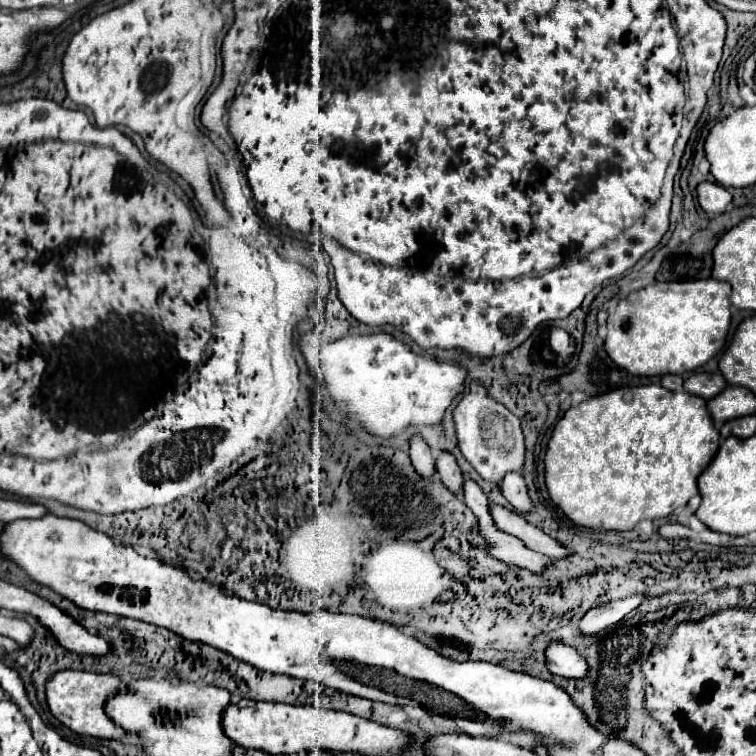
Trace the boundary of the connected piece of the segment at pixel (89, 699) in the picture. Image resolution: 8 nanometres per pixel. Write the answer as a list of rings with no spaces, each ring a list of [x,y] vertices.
[[[64,669],[64,671],[52,673],[46,679],[46,703],[50,713],[74,733],[92,735],[100,739],[116,739],[116,737],[124,737],[124,731],[112,719],[108,719],[102,709],[102,703],[114,693],[114,689],[116,691],[122,689],[122,681],[114,675]]]

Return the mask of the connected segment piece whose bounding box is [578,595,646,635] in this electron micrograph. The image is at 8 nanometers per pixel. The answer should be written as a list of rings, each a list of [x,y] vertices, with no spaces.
[[[632,595],[628,599],[620,599],[620,601],[612,601],[612,603],[604,603],[600,607],[594,607],[590,609],[582,619],[580,619],[580,625],[578,629],[584,633],[584,635],[596,635],[600,633],[602,629],[622,621],[632,609],[636,609],[646,597],[642,595]]]

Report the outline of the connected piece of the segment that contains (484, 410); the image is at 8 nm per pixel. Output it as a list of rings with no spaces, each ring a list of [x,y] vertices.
[[[480,381],[470,383],[468,395],[464,395],[464,399],[456,405],[452,415],[462,455],[486,481],[500,483],[508,471],[522,471],[524,435],[520,429],[520,421],[502,403],[490,397],[488,389]]]

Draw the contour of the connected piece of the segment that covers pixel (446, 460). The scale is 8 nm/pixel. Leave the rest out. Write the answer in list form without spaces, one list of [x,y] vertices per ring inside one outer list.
[[[440,451],[438,459],[436,459],[436,473],[452,493],[458,493],[458,495],[462,493],[462,479],[464,477],[462,477],[462,471],[460,471],[452,453]]]

